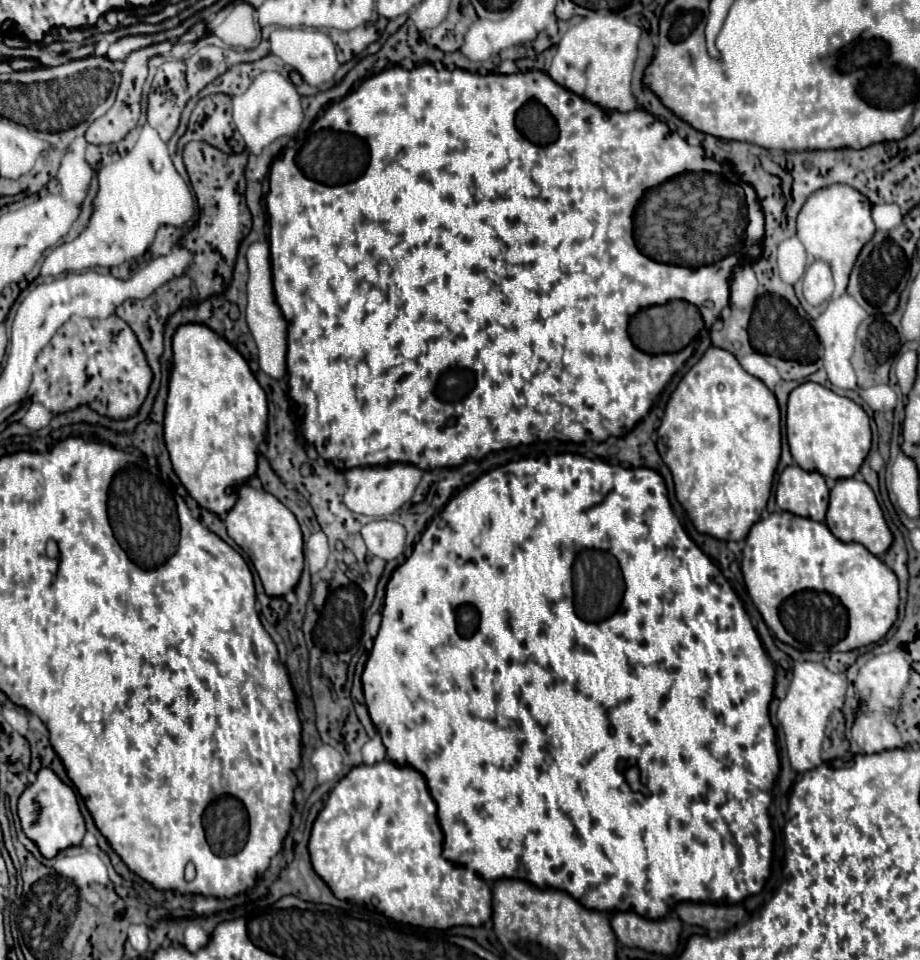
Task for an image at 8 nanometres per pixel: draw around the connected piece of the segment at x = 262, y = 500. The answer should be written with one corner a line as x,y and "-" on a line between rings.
241,484
237,486
237,502
223,520
231,540
253,562
269,596
283,596
295,588
303,572
303,536
295,514
283,502
265,490

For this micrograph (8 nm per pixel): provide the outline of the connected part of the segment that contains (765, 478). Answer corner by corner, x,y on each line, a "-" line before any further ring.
709,346
671,394
657,434
657,450
673,474
677,500
693,526
719,540
743,540
767,504
781,456
781,418
773,392
759,378
747,374
731,352

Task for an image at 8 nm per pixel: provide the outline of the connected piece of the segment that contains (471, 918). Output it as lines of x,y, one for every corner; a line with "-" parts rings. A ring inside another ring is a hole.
391,760
373,766
359,764
335,784
323,810
317,814
309,836
309,856
313,870
327,882
339,900
369,906
377,898
377,908
385,916
421,928
445,930
451,926
481,926
491,918
489,884
463,866
451,864
441,856
443,832
437,824
437,806
429,794
425,778

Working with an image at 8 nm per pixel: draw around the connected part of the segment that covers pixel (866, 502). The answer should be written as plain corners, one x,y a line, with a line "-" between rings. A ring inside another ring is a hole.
841,478
835,482
835,486
831,488
831,496
829,496
829,510
827,510
827,518
825,524
829,526
829,530
843,542
859,542
863,544
869,552
873,552
875,556
881,556
893,536
885,524
881,506
871,490
871,486
861,480
861,478

